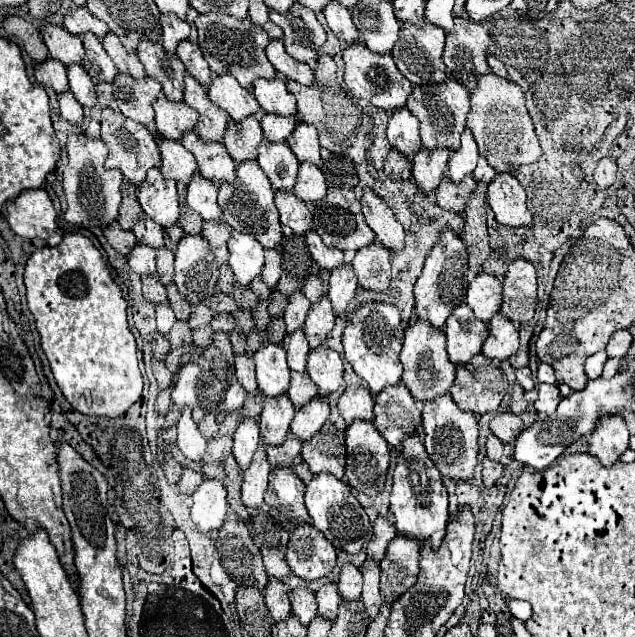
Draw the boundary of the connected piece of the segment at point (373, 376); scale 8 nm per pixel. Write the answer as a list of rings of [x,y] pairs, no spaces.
[[[367,302],[359,304],[349,316],[343,330],[343,348],[345,358],[353,366],[353,370],[365,380],[371,394],[381,392],[385,386],[393,386],[401,382],[401,352],[403,342],[403,326],[399,318],[399,310],[393,304],[385,302]]]

